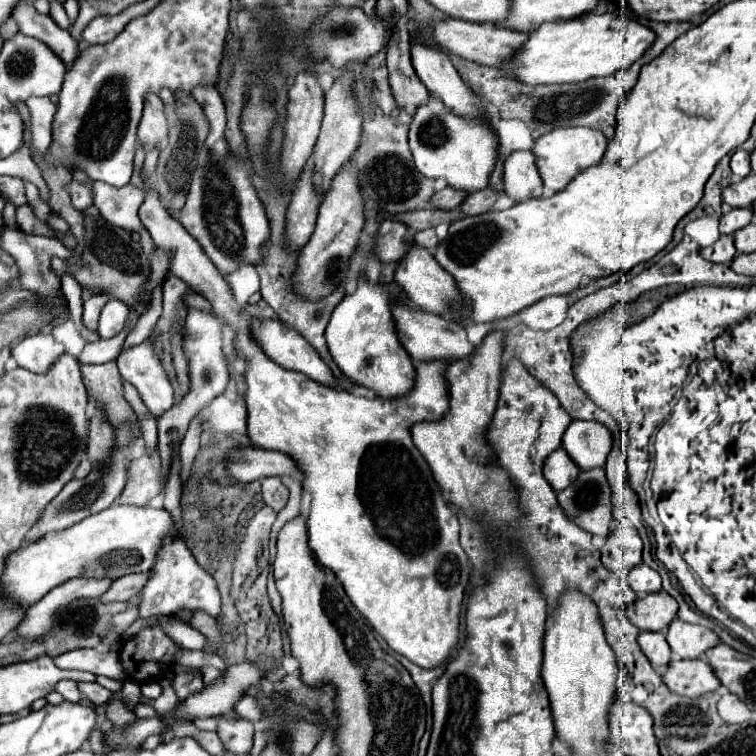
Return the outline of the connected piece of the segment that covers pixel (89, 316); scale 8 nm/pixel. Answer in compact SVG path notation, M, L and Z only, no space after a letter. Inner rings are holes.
M96 294L96 296L90 296L86 302L84 302L84 324L90 328L90 330L96 330L98 326L98 318L100 318L100 310L104 308L104 304L110 300L108 294Z

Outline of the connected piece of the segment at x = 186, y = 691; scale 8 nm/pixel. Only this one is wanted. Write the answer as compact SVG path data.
M200 670L180 672L180 674L174 676L174 690L176 690L180 700L184 700L186 696L190 696L192 692L198 692L202 688L204 688L204 682L202 682L202 672Z

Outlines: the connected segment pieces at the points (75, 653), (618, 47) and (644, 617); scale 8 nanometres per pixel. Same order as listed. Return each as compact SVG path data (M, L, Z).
M78 648L54 658L54 664L70 670L86 670L96 676L106 676L114 680L126 680L128 674L120 662L118 652L100 652L96 648Z
M584 14L572 20L562 22L548 22L542 24L538 30L534 30L526 42L526 46L502 68L516 76L518 80L526 84L566 84L566 82L584 82L588 78L596 76L610 76L622 68L630 68L636 60L642 58L642 54L656 42L656 32L652 28L646 28L638 20L622 18L618 14Z
M664 590L638 598L624 614L642 632L666 632L678 614L678 602Z

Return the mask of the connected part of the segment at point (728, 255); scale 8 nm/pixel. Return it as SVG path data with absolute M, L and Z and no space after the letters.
M720 236L718 242L714 242L712 246L706 246L700 250L700 254L710 260L710 262L718 262L718 264L732 264L734 256L736 256L736 246L734 246L734 236Z

